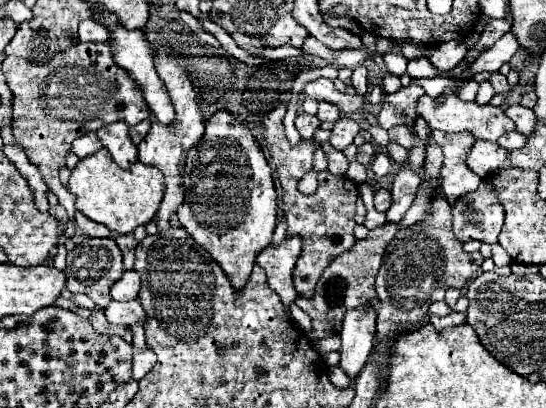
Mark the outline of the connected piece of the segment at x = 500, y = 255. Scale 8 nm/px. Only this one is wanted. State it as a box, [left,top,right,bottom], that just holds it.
[491,244,511,266]

